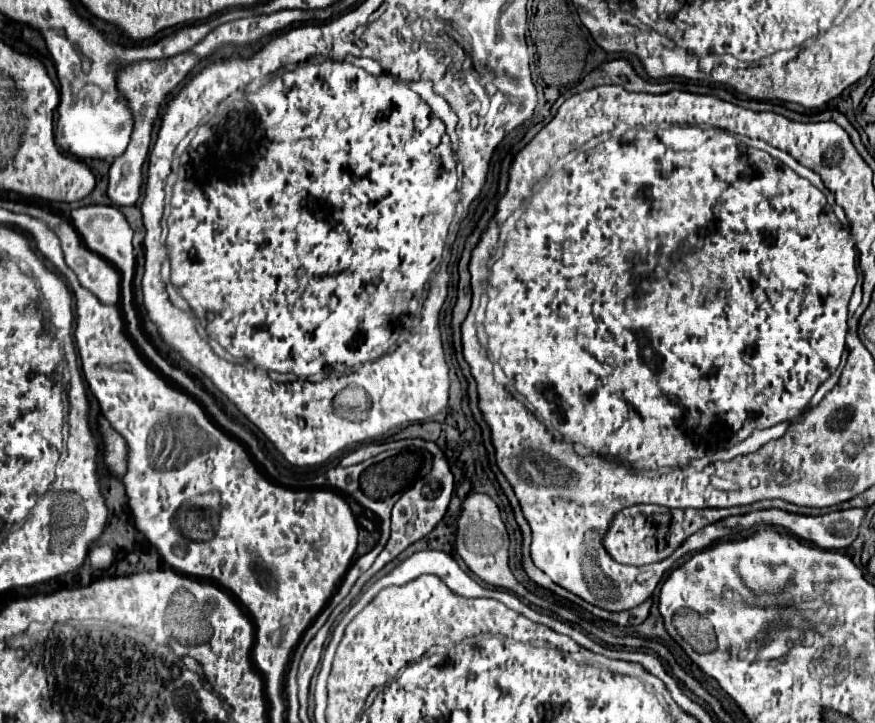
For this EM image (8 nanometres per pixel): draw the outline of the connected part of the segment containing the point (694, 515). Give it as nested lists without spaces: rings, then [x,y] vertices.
[[[761,501],[745,507],[731,507],[731,509],[669,509],[673,523],[667,541],[669,545],[683,545],[687,537],[691,537],[693,533],[701,531],[711,523],[717,523],[731,515],[745,515],[749,511],[759,511],[759,509],[769,509],[769,505]]]

